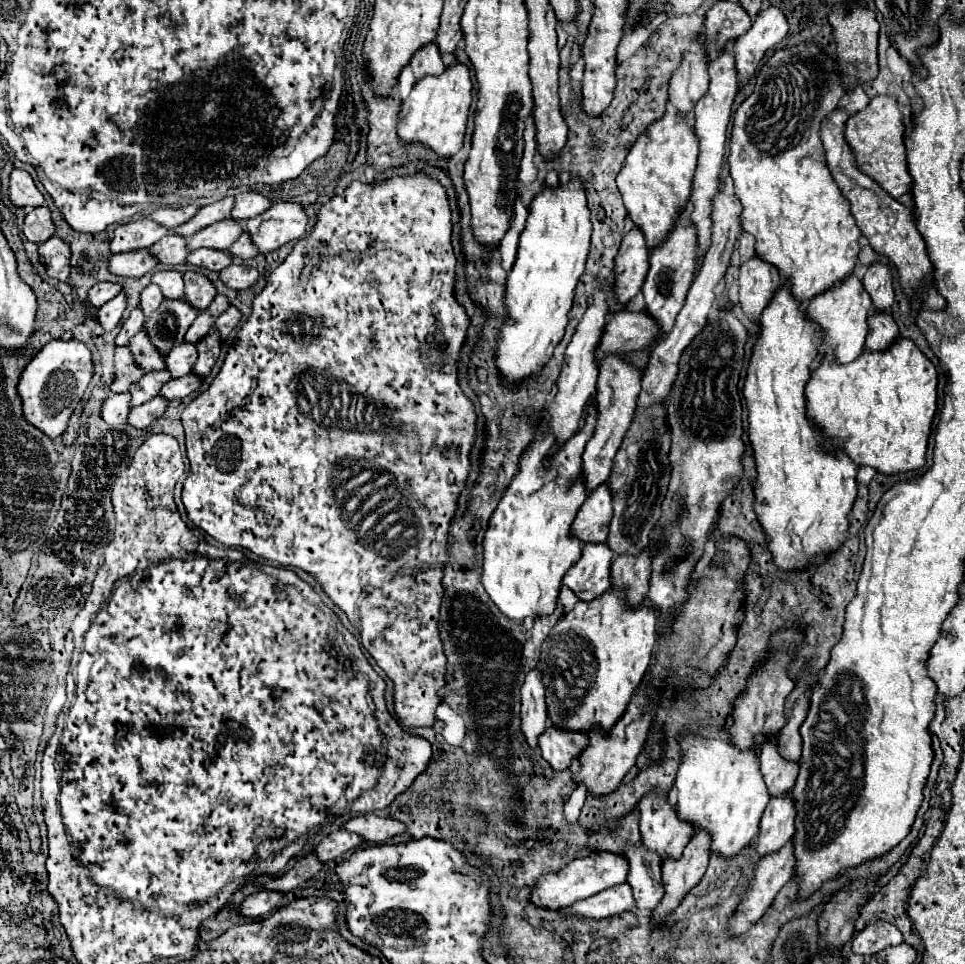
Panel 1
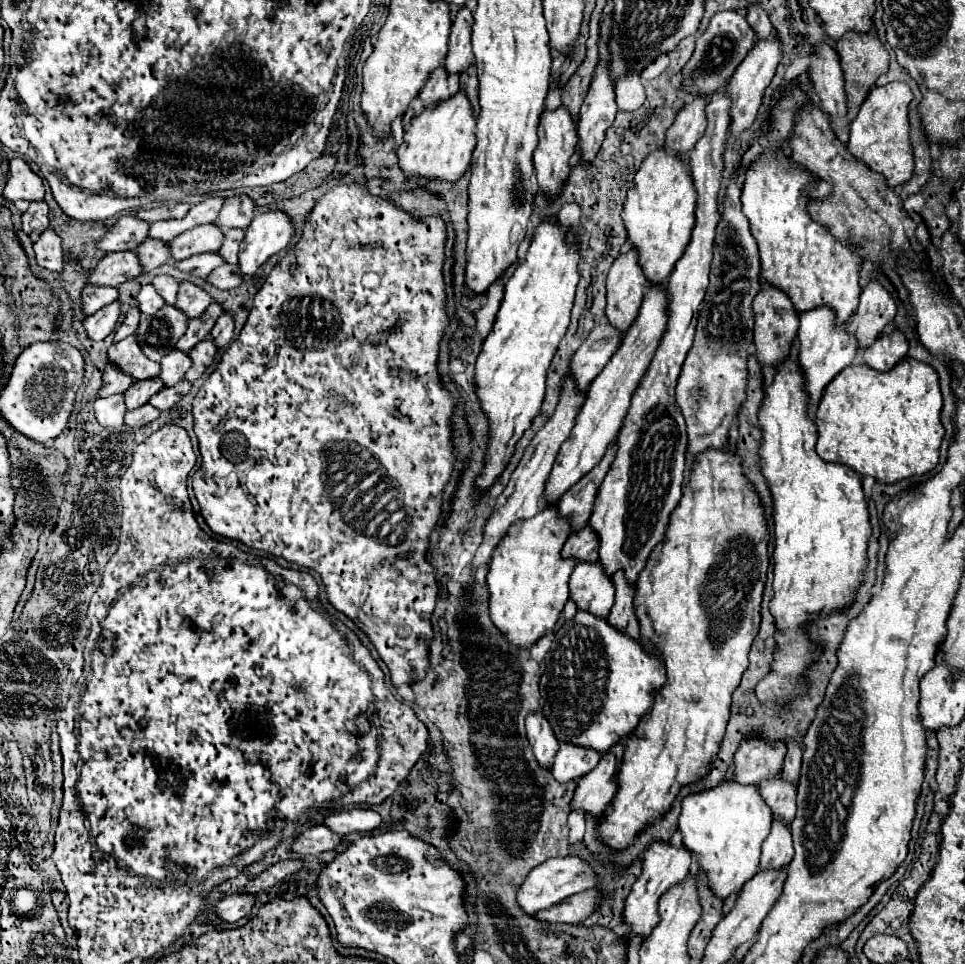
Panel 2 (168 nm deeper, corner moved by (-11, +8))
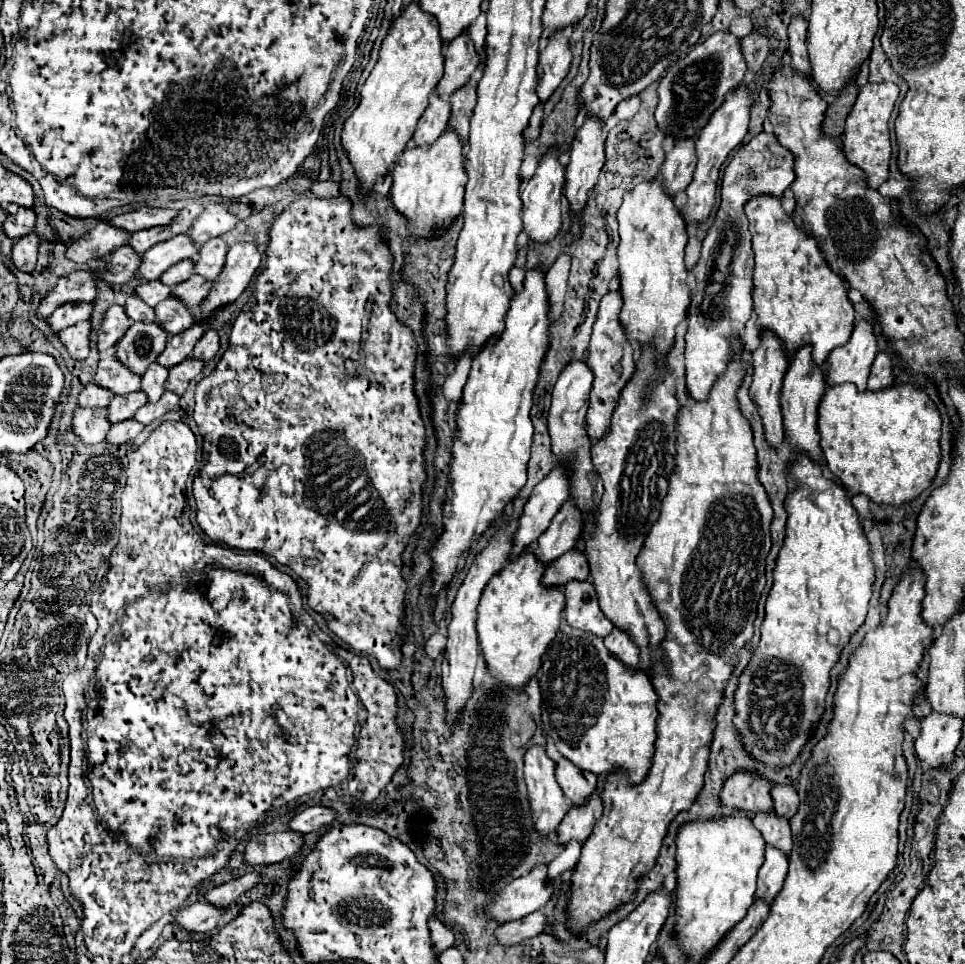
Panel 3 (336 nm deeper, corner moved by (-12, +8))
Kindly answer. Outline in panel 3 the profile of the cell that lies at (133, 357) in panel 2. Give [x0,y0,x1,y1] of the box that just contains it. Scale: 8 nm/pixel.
[93,357,141,395]

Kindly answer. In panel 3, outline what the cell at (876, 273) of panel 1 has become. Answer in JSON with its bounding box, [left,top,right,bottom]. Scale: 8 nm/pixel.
[827,321,877,391]

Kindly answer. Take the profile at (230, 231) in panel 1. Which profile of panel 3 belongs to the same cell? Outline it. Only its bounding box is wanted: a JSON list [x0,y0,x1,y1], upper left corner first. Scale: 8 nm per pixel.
[137,235,197,281]

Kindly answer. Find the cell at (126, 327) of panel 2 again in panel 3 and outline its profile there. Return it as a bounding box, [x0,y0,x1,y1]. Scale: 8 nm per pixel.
[97,305,131,351]

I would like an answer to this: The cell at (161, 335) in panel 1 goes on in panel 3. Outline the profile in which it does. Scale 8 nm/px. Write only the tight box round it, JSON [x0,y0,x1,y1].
[115,323,167,375]

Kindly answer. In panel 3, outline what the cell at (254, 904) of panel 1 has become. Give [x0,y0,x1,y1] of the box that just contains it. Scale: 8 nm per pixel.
[169,901,225,933]

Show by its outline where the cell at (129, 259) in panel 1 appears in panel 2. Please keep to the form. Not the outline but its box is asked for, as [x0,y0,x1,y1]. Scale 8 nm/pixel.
[88,251,142,285]

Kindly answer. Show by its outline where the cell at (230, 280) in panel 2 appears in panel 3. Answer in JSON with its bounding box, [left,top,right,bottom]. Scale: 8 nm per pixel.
[171,275,211,311]

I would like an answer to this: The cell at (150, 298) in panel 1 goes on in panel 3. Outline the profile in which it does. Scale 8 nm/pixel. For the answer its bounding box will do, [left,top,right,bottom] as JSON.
[123,295,155,323]

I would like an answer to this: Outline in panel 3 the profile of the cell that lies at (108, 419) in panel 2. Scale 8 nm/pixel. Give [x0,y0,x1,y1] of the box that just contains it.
[71,409,111,445]

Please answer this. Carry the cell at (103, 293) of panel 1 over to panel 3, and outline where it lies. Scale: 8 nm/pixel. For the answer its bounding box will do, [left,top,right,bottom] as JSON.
[47,303,93,331]

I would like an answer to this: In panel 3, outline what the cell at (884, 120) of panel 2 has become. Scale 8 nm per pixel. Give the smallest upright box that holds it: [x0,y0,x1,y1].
[843,83,899,189]

